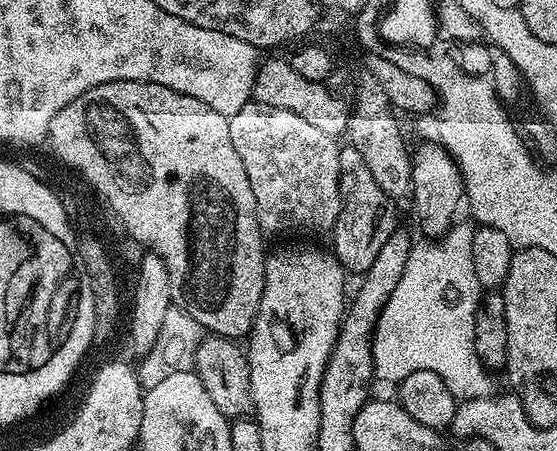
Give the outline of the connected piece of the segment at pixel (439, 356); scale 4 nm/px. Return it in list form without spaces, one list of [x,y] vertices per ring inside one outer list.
[[[456,223],[451,226],[451,230],[446,233],[442,239],[436,243],[434,240],[427,239],[422,243],[424,245],[416,244],[412,248],[409,260],[411,265],[405,263],[406,273],[411,273],[411,277],[401,275],[401,283],[399,286],[399,293],[393,293],[391,298],[387,300],[387,306],[379,312],[379,321],[375,324],[375,335],[371,343],[371,350],[373,351],[373,359],[375,360],[375,377],[378,380],[392,381],[398,383],[405,380],[413,371],[433,371],[437,375],[441,375],[441,379],[445,383],[445,387],[449,387],[449,391],[454,393],[460,402],[481,399],[482,397],[491,397],[496,392],[495,381],[492,374],[489,372],[486,365],[483,364],[482,359],[477,355],[477,347],[475,346],[475,336],[473,335],[473,327],[475,326],[475,312],[477,311],[477,303],[481,296],[481,286],[477,275],[473,271],[473,259],[471,258],[471,244],[473,243],[473,235],[475,229],[472,226],[462,225]]]

